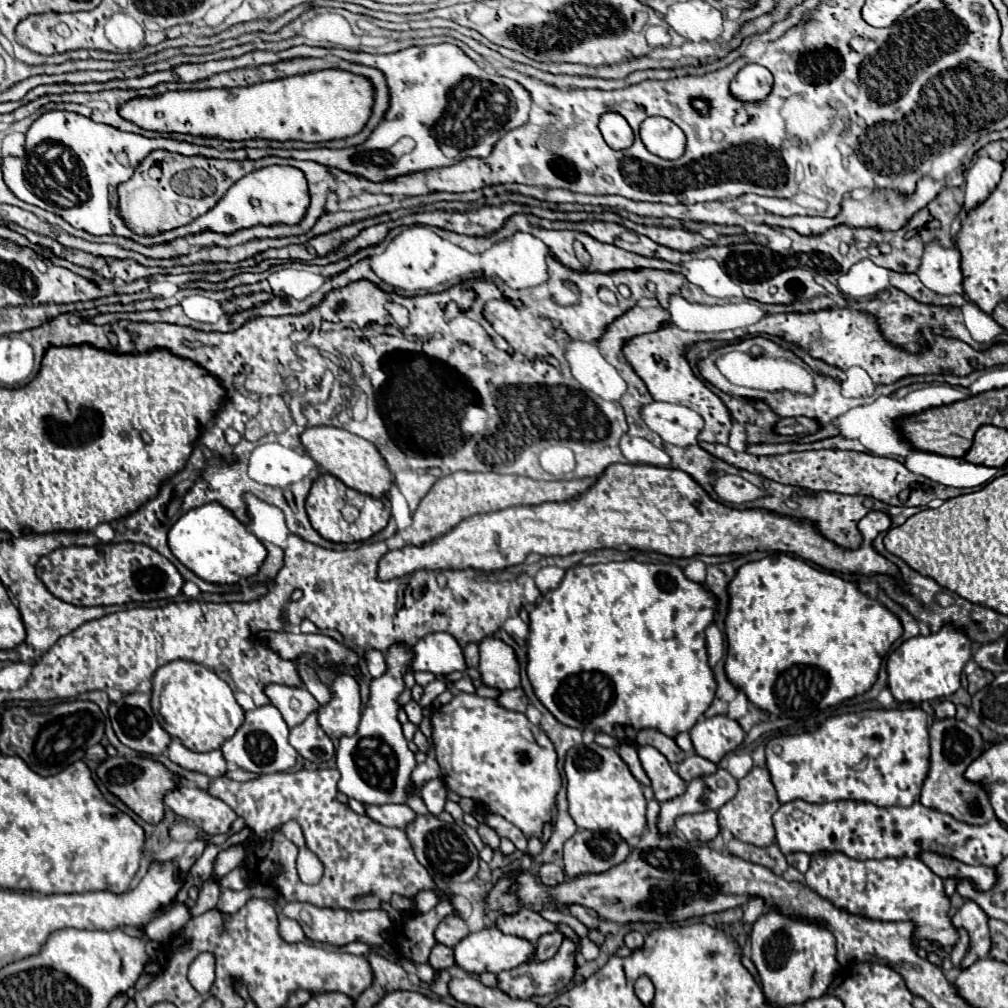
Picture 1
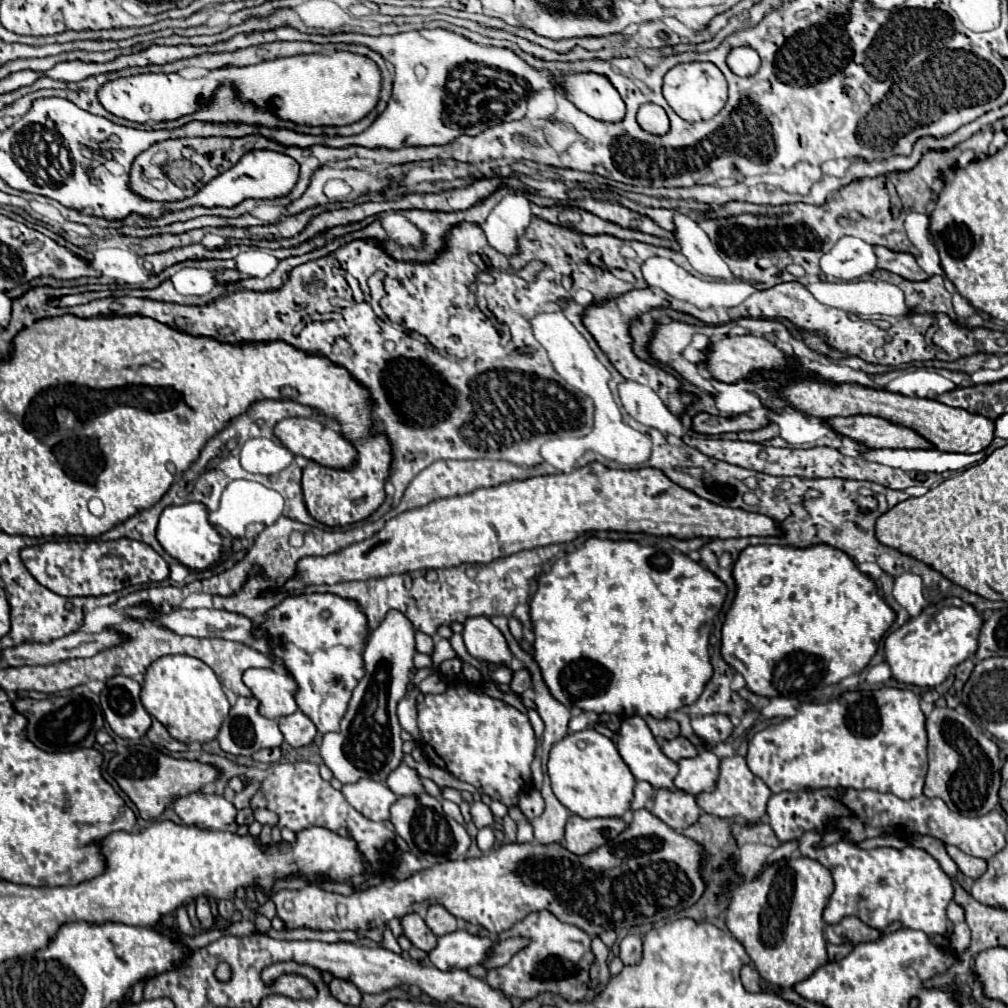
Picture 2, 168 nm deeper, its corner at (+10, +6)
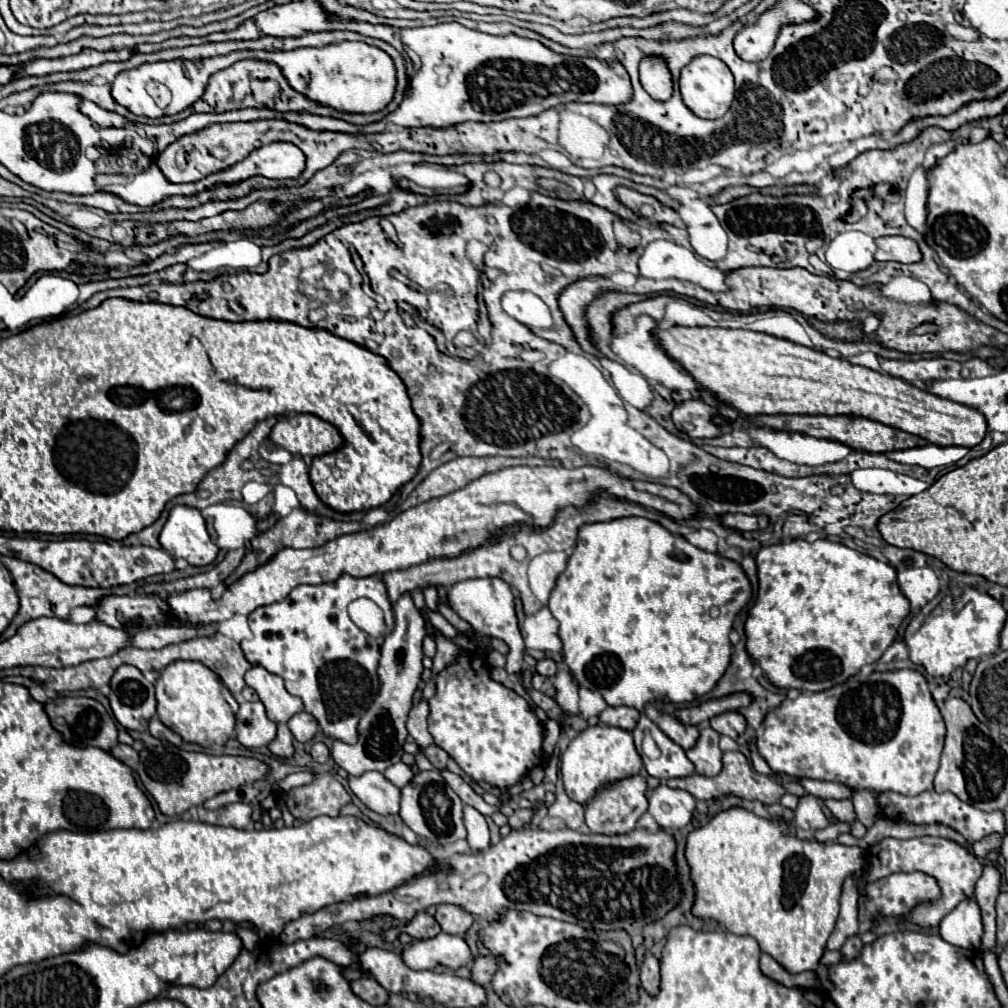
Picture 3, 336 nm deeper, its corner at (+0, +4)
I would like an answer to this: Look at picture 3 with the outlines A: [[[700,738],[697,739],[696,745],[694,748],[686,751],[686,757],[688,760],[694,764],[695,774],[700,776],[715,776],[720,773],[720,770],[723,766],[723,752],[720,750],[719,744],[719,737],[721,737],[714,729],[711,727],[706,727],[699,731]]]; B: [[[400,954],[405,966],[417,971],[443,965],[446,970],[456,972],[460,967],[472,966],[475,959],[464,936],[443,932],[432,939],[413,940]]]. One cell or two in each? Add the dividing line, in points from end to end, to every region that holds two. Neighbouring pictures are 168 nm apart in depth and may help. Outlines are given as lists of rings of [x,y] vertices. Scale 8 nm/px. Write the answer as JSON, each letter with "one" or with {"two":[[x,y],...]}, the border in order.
{"A":"one","B":"one"}

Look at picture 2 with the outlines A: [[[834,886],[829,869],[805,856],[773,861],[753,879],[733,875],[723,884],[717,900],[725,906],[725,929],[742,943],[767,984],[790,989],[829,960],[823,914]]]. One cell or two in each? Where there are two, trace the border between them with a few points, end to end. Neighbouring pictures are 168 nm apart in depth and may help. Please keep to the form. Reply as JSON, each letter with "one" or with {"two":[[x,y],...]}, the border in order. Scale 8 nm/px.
{"A":"one"}

